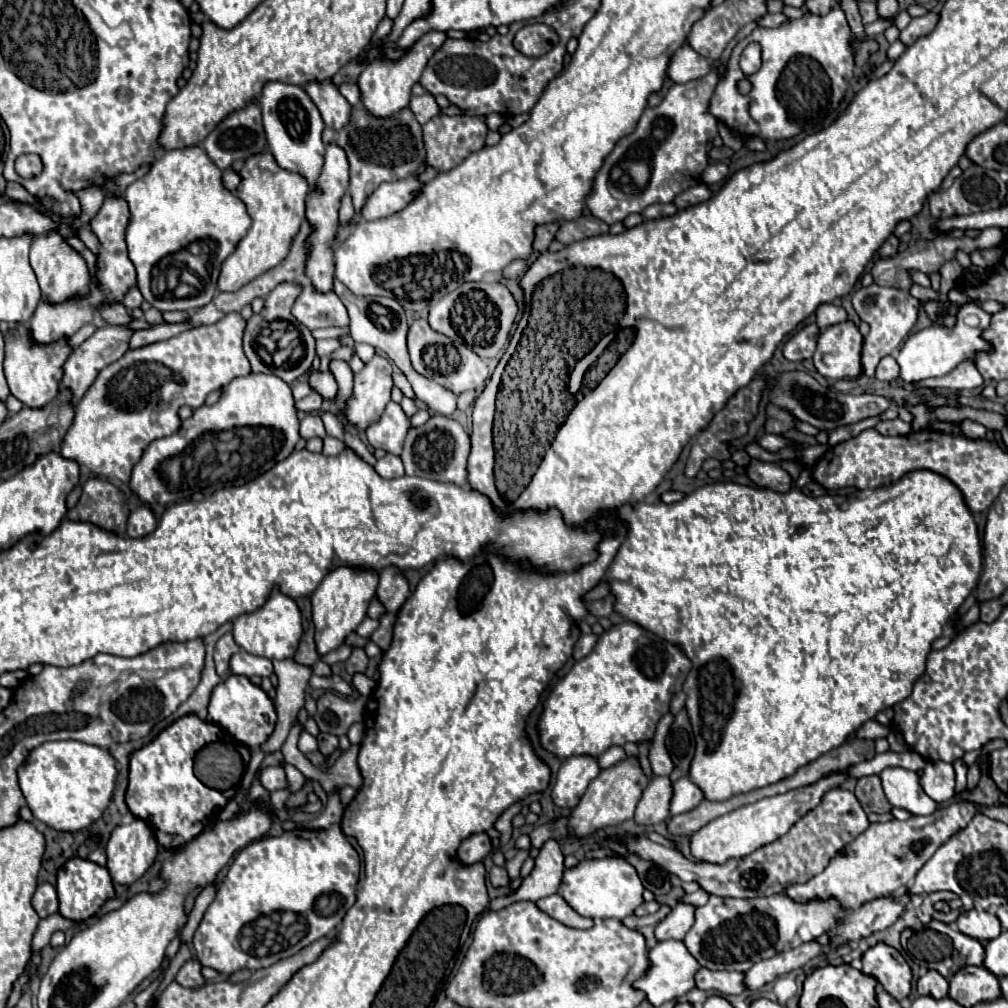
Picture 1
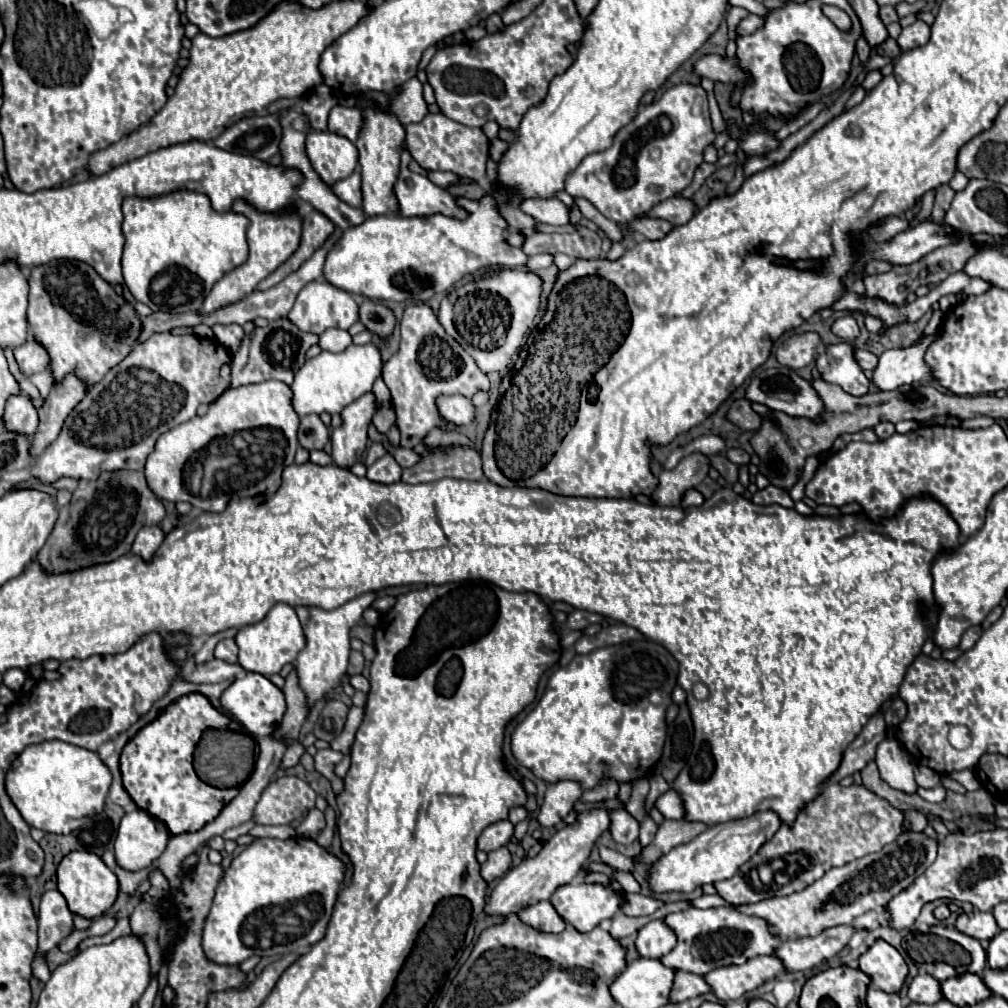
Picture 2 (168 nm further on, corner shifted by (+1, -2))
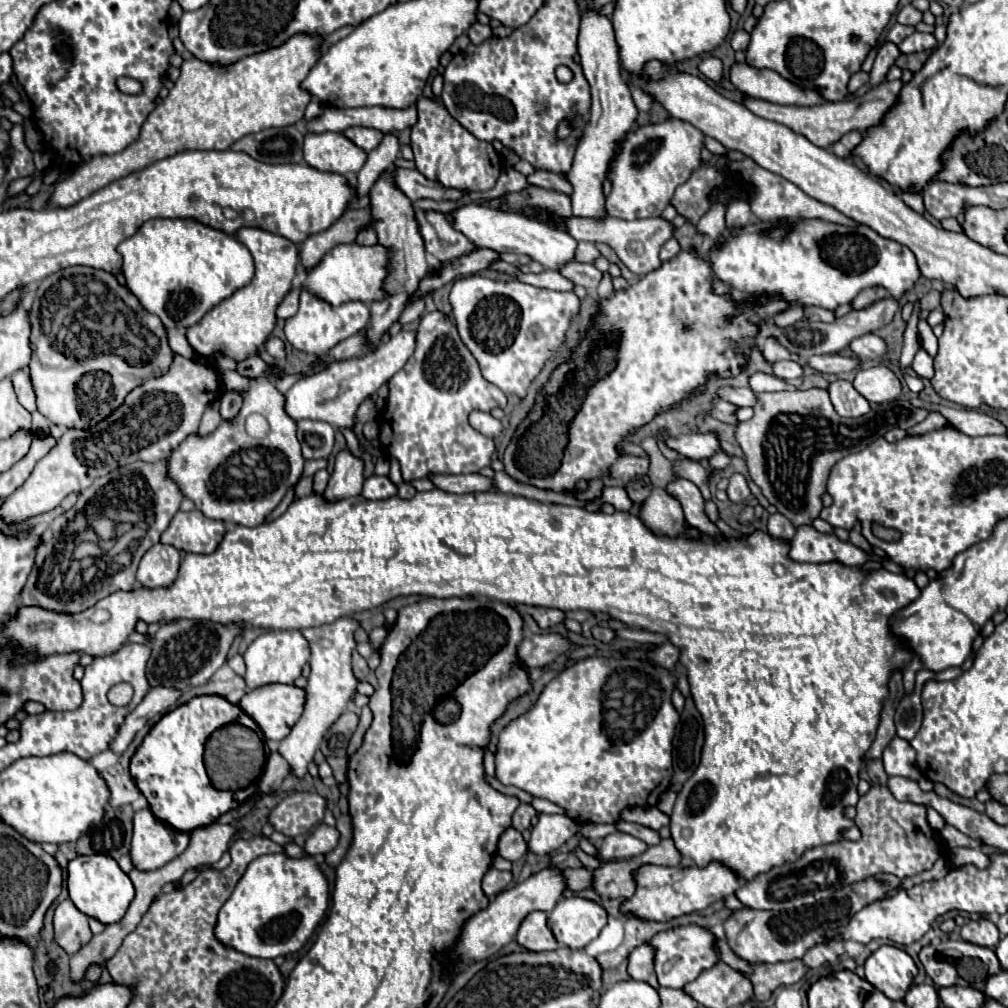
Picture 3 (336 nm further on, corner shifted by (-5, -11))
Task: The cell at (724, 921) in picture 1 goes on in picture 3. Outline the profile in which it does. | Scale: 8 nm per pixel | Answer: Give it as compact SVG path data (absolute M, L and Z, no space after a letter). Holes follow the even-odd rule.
M696 923L680 925L680 927L668 929L664 933L658 933L656 937L652 937L650 945L654 945L654 949L656 949L654 967L656 967L660 987L682 989L688 981L694 981L704 969L710 969L712 965L716 965L720 961L720 951L716 947L716 941L718 941L718 937L710 929L700 927Z

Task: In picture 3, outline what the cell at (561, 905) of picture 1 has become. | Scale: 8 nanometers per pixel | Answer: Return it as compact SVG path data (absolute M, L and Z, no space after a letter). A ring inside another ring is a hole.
M542 911L530 913L516 935L516 941L530 951L554 951L558 949L556 937L552 937L552 931L548 929L548 917Z

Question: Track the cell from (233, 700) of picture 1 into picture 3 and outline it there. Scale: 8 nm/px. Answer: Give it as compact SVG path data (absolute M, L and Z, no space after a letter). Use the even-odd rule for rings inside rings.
M262 685L262 687L248 691L238 701L238 705L262 729L262 733L268 741L282 741L302 715L304 689L298 689L294 685Z

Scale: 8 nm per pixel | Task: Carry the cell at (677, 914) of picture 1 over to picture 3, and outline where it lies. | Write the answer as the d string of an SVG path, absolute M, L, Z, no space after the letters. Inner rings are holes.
M650 943L640 945L640 949L634 949L634 953L630 953L630 957L628 957L628 973L636 981L646 981L658 989L660 985L656 981L656 971L652 965L654 955L656 955L656 949L652 949Z

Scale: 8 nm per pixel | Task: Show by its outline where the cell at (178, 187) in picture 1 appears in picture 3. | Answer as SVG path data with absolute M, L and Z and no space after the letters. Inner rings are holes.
M150 219L140 225L132 237L124 239L118 245L118 251L124 257L122 273L126 277L126 287L138 297L142 307L158 315L166 327L192 327L214 305L230 297L236 289L248 285L254 277L252 255L234 235L204 225L196 219Z

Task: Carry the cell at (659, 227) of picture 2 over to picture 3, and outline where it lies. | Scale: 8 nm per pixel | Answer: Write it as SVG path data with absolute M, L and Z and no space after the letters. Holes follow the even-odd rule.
M672 237L672 239L668 239L664 245L662 245L662 251L660 251L660 259L662 261L668 261L668 259L672 259L676 253L680 251L680 243Z

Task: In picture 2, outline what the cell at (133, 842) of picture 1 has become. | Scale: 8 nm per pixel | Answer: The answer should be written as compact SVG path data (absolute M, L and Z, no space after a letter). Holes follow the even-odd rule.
M134 810L126 814L120 822L116 836L116 862L124 870L148 868L166 848L170 840L170 830L166 824L146 810Z

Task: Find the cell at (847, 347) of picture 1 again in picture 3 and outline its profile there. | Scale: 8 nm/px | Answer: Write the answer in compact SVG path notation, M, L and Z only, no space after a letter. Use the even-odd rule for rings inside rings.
M836 379L828 385L828 393L830 393L830 401L832 401L836 413L842 417L860 417L870 411L868 399L860 397L860 393L856 393L852 381Z

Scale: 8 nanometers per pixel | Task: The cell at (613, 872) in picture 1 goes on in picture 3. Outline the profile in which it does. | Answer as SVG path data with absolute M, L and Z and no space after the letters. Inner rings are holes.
M584 897L560 899L548 913L548 925L558 943L570 949L582 949L598 937L608 923L606 909Z

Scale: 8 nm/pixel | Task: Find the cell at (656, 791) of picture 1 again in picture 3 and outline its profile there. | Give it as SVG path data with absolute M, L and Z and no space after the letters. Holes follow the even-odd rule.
M614 831L612 835L604 837L602 841L602 847L598 851L598 859L600 861L612 861L612 859L630 859L630 857L636 857L640 853L646 851L646 843L642 839L636 839L628 833L620 833L620 831Z

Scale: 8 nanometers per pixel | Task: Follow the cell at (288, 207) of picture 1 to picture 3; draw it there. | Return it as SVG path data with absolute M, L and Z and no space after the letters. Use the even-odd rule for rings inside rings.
M242 227L236 233L236 239L242 241L254 257L256 263L254 279L246 287L240 287L236 293L232 293L232 297L220 301L220 305L210 309L196 325L188 327L186 333L196 353L214 355L214 357L228 355L234 361L246 359L264 345L276 323L276 313L274 313L276 305L290 291L290 283L298 267L296 243L280 235L268 233L258 227Z

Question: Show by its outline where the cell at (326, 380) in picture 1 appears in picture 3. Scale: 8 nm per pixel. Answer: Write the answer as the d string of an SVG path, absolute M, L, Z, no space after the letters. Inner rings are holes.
M400 331L398 335L380 343L372 351L366 351L352 359L332 361L318 373L304 377L290 387L290 391L286 393L286 413L294 421L316 419L316 421L326 421L332 427L352 427L358 407L368 397L374 397L376 391L404 367L412 351L414 351L414 331Z

